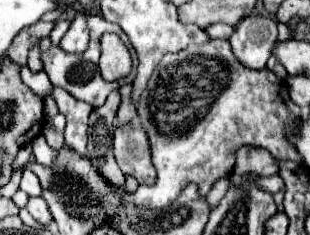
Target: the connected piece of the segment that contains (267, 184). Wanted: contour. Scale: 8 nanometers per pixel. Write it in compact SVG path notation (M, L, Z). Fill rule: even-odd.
M275 174L275 176L269 176L269 178L263 178L263 180L259 180L259 186L275 194L275 192L277 192L277 190L281 190L285 184L283 184L283 180L279 178L279 174Z

